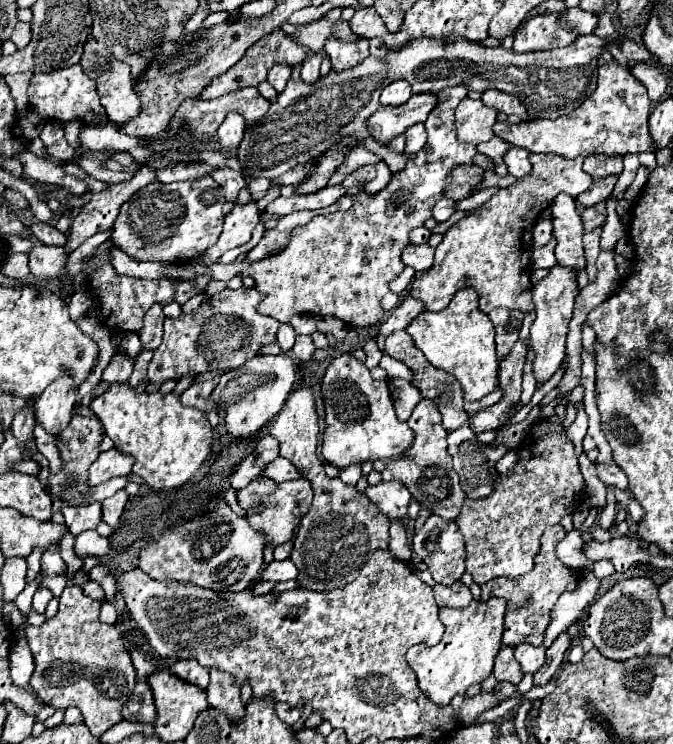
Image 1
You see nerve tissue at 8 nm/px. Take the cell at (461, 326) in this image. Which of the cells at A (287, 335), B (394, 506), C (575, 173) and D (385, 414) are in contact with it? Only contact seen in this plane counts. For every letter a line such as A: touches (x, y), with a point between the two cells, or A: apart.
A: apart
B: apart
C: touches (453, 296)
D: apart

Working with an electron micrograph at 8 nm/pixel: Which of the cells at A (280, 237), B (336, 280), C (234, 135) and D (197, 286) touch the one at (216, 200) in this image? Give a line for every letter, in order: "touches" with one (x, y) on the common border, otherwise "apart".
A: apart
B: touches (149, 261)
C: apart
D: apart

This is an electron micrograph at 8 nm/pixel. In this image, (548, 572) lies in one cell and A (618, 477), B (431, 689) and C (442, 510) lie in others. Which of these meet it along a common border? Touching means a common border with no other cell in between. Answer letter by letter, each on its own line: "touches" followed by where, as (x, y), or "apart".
A: apart
B: touches (503, 615)
C: apart

